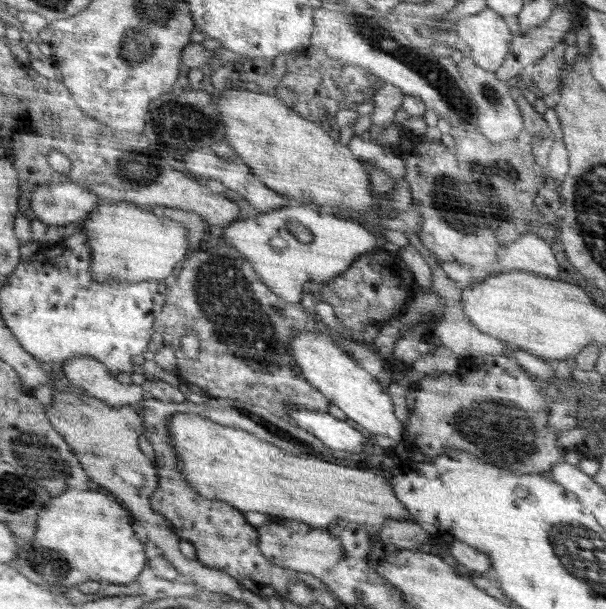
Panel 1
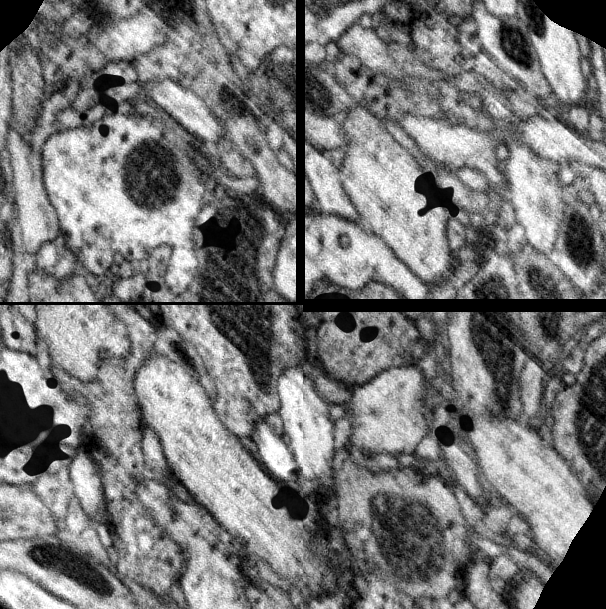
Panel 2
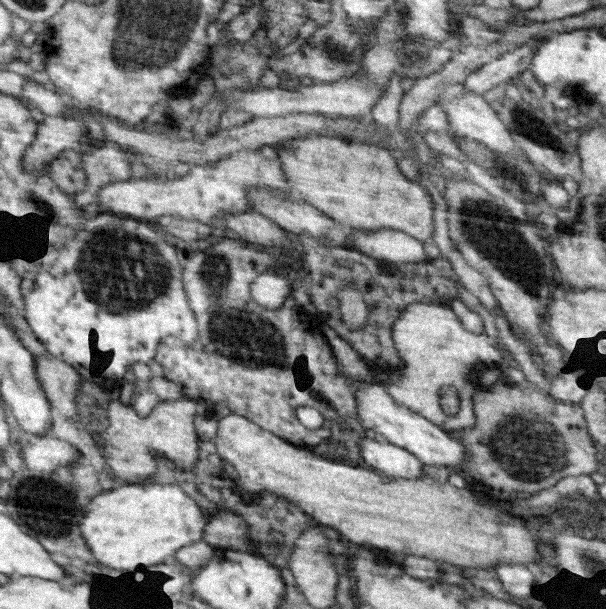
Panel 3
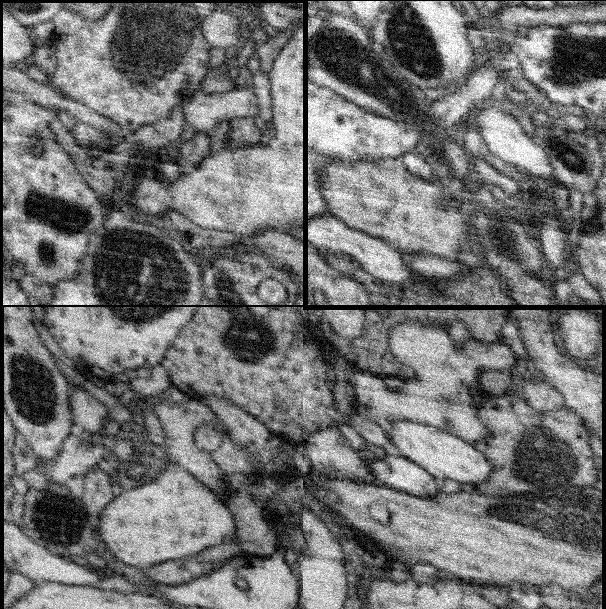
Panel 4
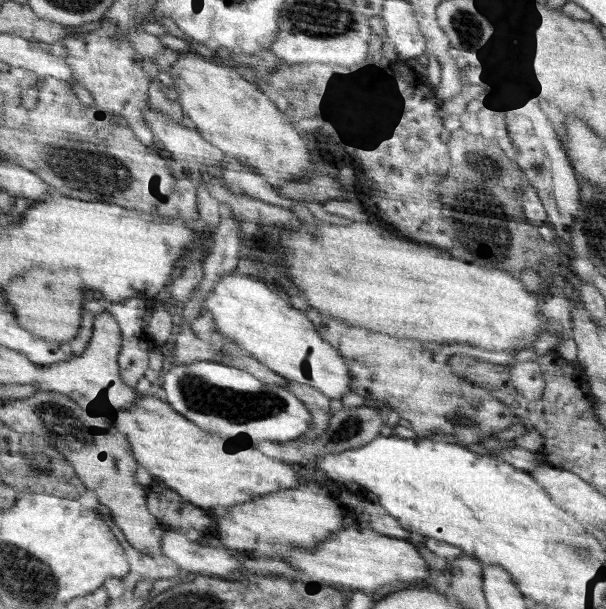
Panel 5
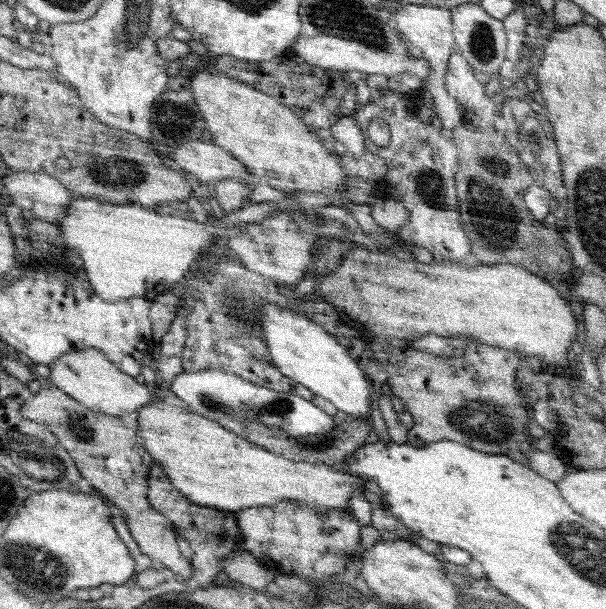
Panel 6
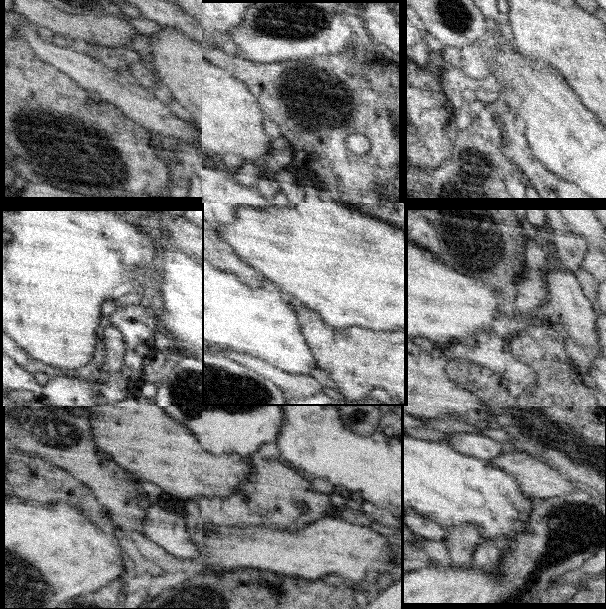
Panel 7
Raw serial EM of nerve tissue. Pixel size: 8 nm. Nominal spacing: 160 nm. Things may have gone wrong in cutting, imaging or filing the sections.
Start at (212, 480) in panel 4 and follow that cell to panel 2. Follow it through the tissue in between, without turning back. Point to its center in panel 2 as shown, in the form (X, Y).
(72, 322)

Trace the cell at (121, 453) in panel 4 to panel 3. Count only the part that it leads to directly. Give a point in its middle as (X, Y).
(45, 456)

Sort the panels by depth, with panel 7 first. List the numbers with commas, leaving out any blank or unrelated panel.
7, 5, 6, 1, 2, 3, 4

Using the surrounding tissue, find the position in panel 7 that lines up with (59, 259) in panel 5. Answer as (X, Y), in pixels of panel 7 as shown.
(61, 266)

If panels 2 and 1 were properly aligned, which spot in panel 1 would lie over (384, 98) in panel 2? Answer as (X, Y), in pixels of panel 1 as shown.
(264, 92)

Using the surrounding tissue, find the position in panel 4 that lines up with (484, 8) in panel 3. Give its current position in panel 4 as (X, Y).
(488, 8)

